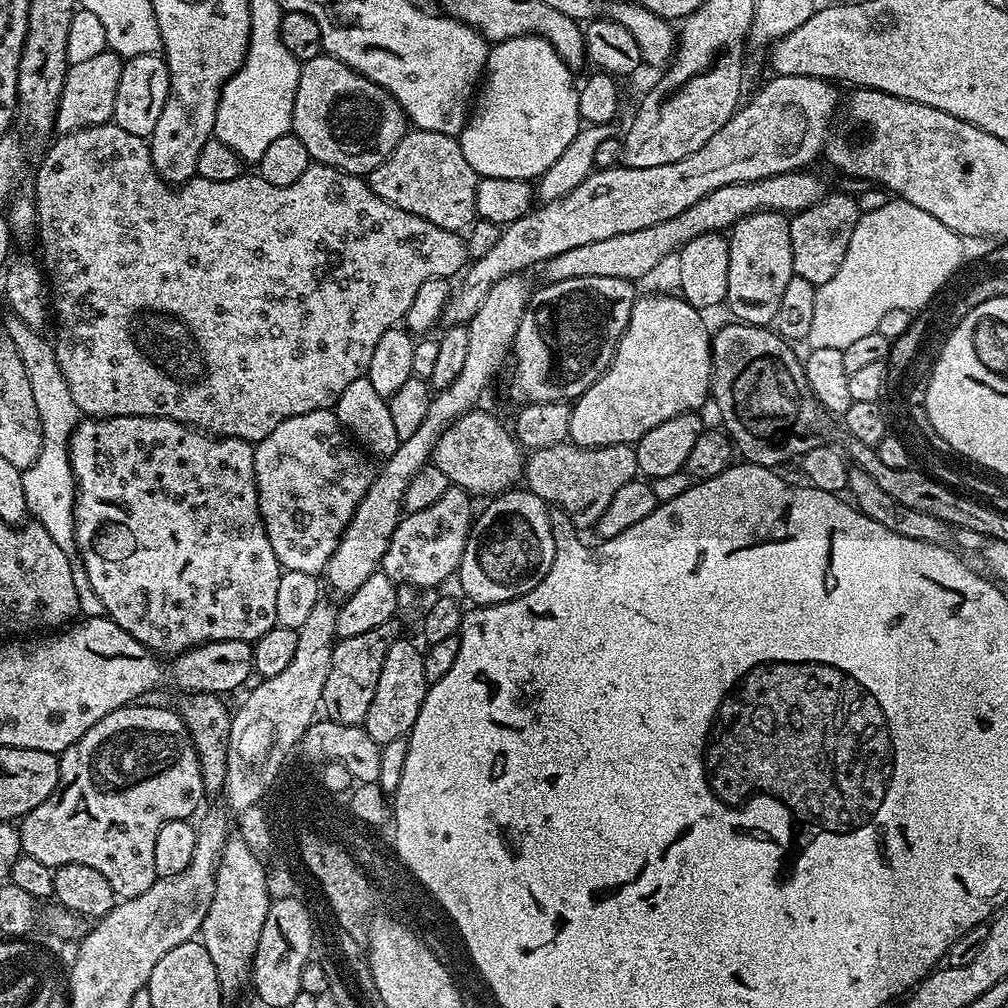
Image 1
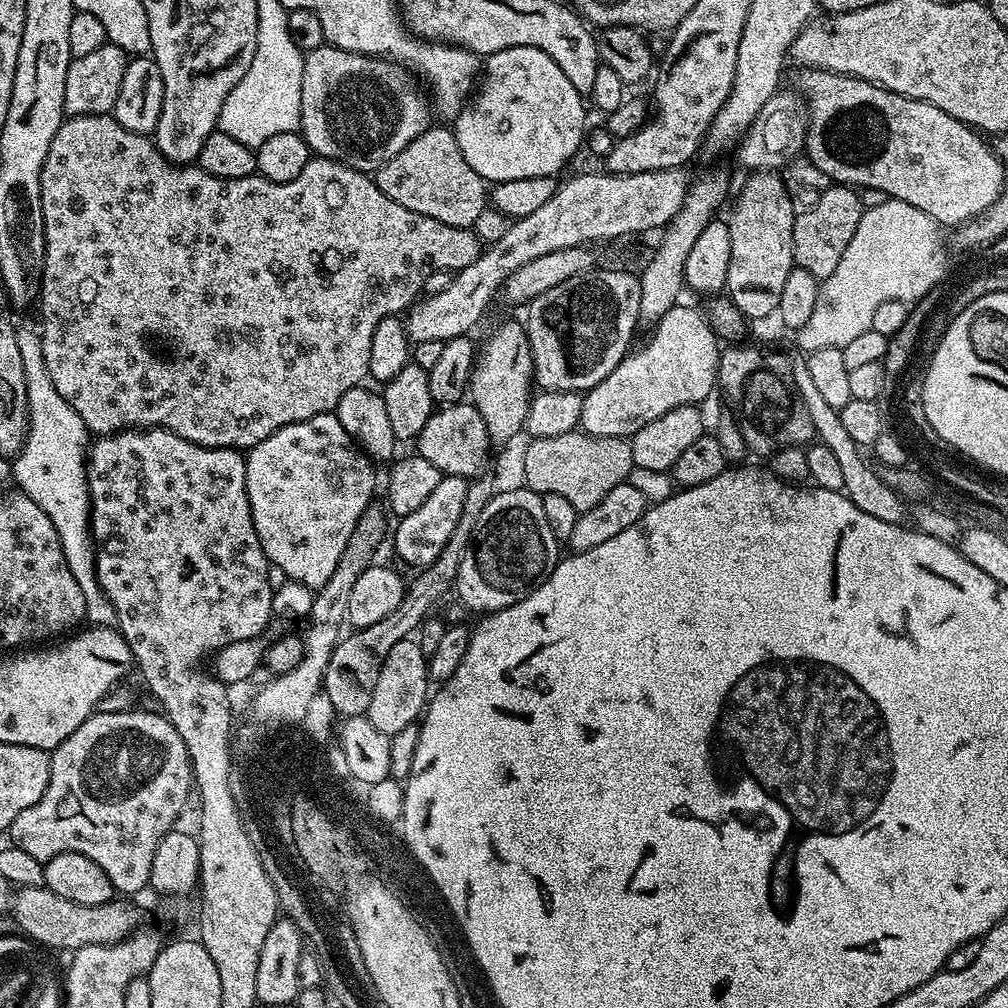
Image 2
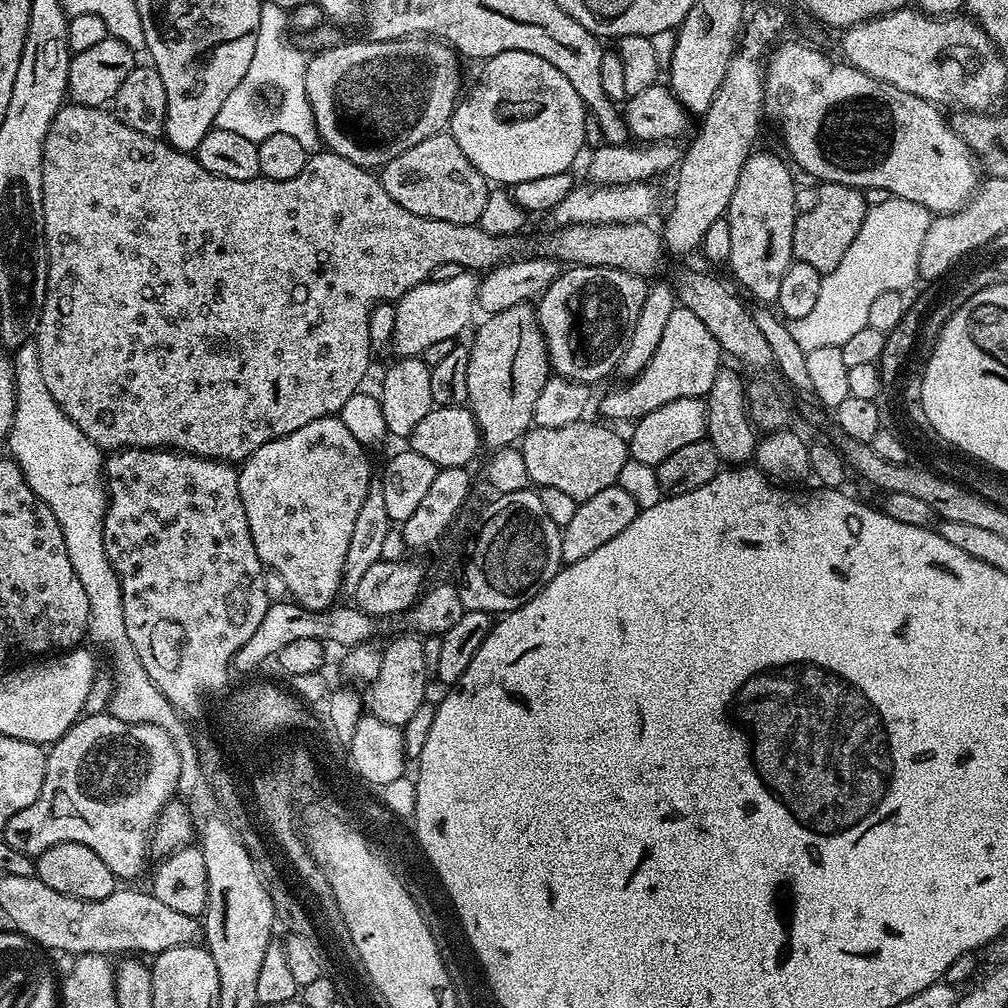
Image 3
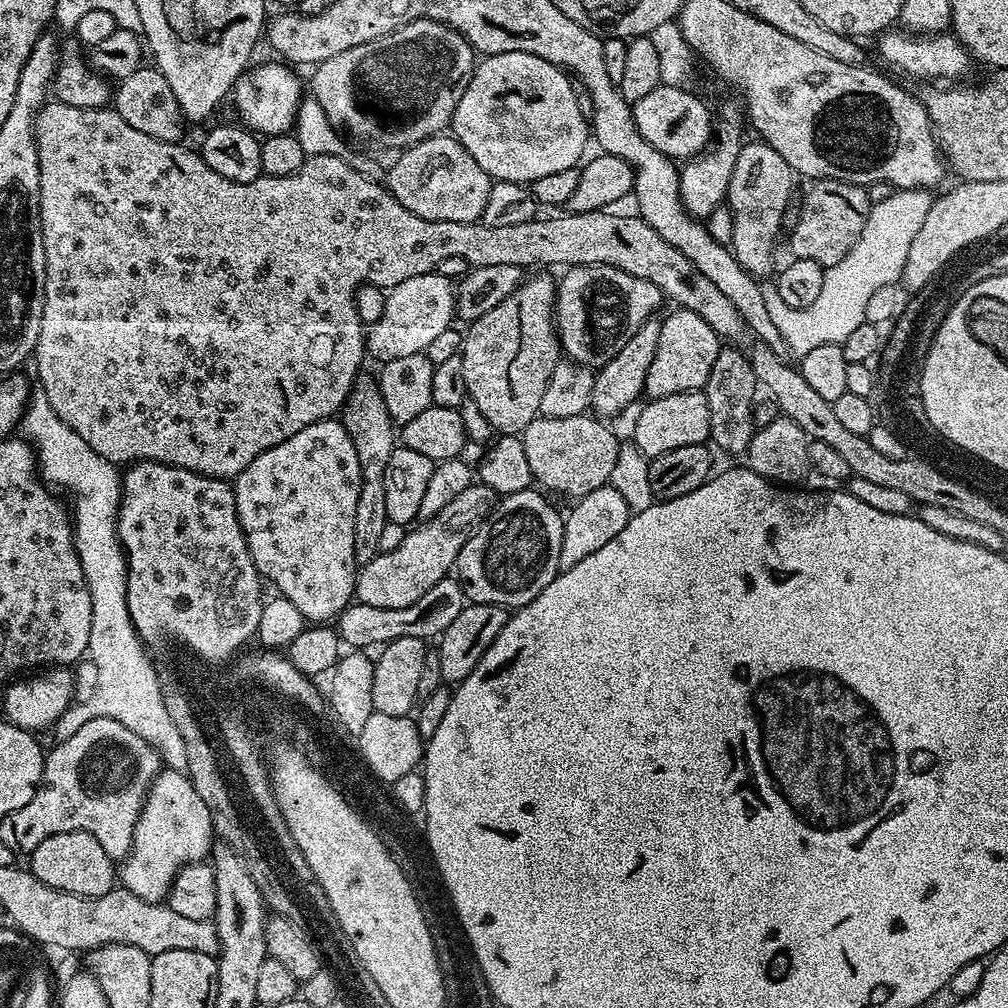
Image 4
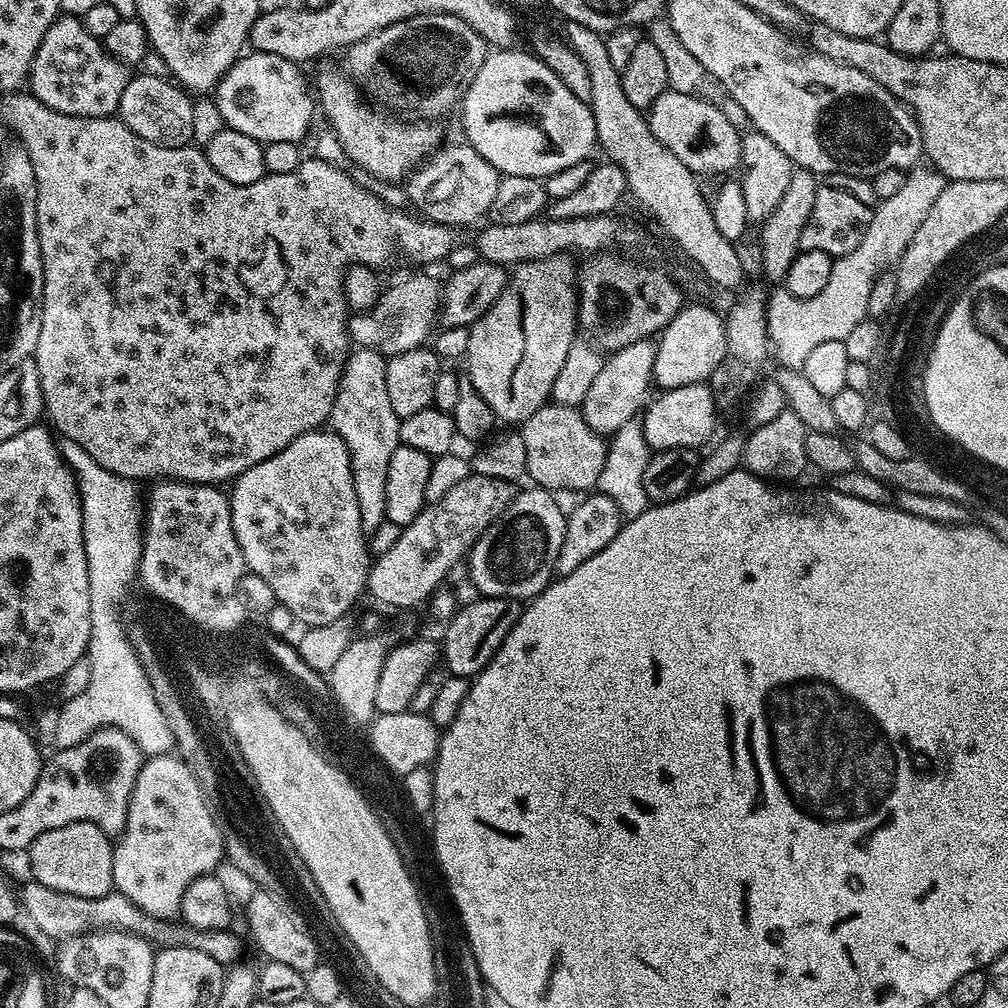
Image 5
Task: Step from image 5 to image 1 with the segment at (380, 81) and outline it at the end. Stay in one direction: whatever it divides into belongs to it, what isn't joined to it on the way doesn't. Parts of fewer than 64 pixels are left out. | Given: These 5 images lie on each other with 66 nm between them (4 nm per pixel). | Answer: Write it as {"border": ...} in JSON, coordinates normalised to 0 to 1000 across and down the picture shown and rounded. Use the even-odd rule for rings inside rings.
{"border":[[[318,54],[299,63],[288,131],[298,138],[300,145],[304,145],[307,160],[322,163],[352,175],[364,176],[366,171],[383,161],[391,145],[399,141],[401,132],[406,130],[406,127],[397,103],[382,87],[367,81],[367,77],[355,73],[335,58]]]}

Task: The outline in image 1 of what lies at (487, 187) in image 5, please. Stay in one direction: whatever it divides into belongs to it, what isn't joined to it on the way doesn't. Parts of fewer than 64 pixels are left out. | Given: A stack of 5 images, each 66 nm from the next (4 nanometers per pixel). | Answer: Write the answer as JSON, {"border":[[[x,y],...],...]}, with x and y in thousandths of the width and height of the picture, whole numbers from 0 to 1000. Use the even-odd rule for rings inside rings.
{"border":[[[418,127],[401,132],[399,141],[364,176],[365,184],[383,200],[438,224],[438,228],[459,231],[473,217],[472,181],[470,165],[462,161],[458,145],[451,135],[431,133]]]}

